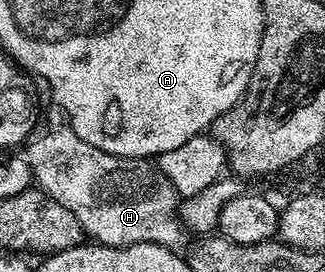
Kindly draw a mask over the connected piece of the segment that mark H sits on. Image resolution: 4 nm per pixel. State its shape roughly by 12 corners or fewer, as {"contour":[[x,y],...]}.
{"contour":[[66,125],[25,143],[32,180],[104,247],[179,249],[181,196],[154,162]]}

